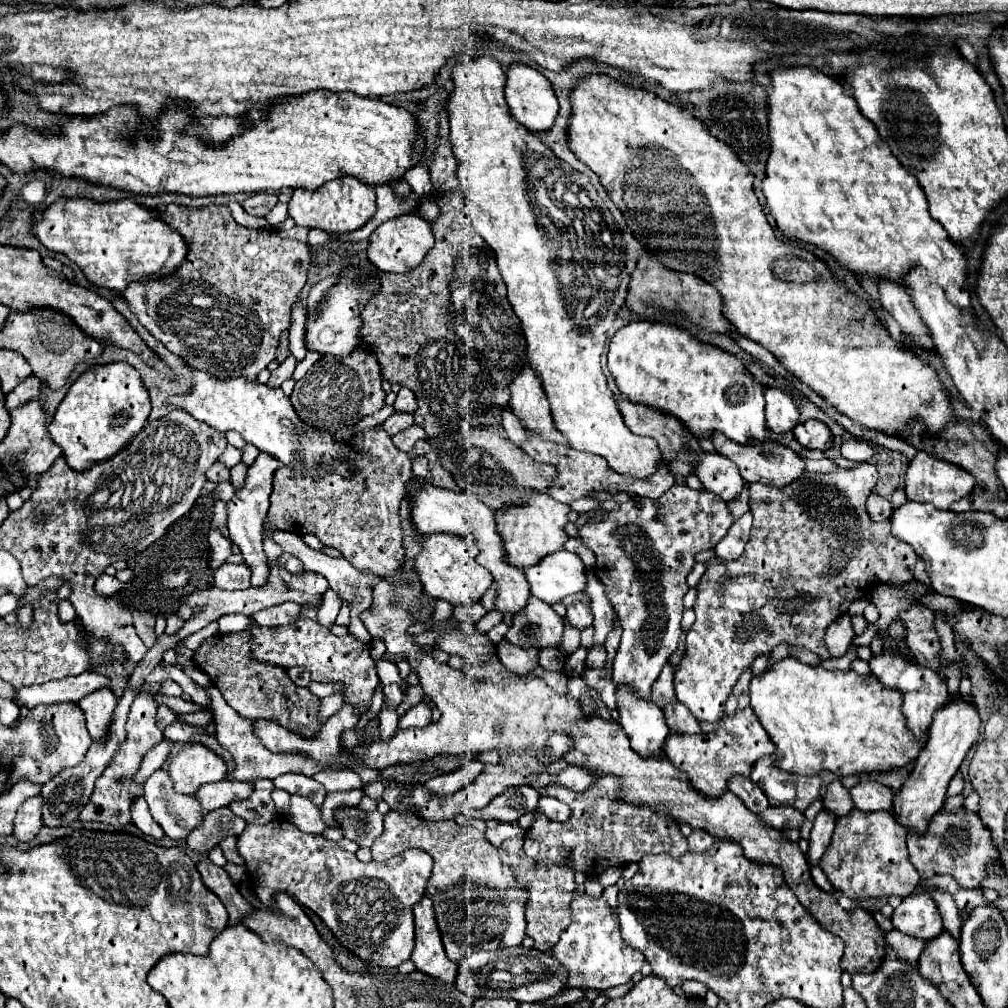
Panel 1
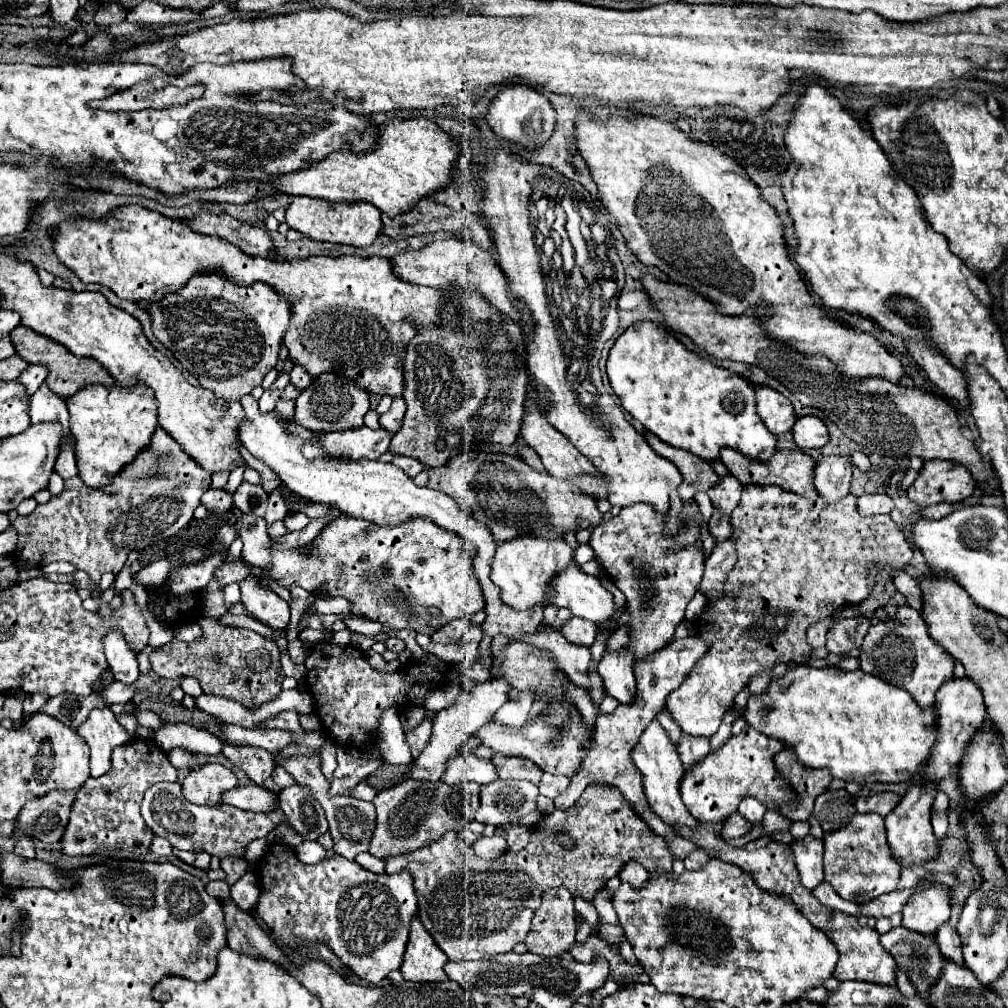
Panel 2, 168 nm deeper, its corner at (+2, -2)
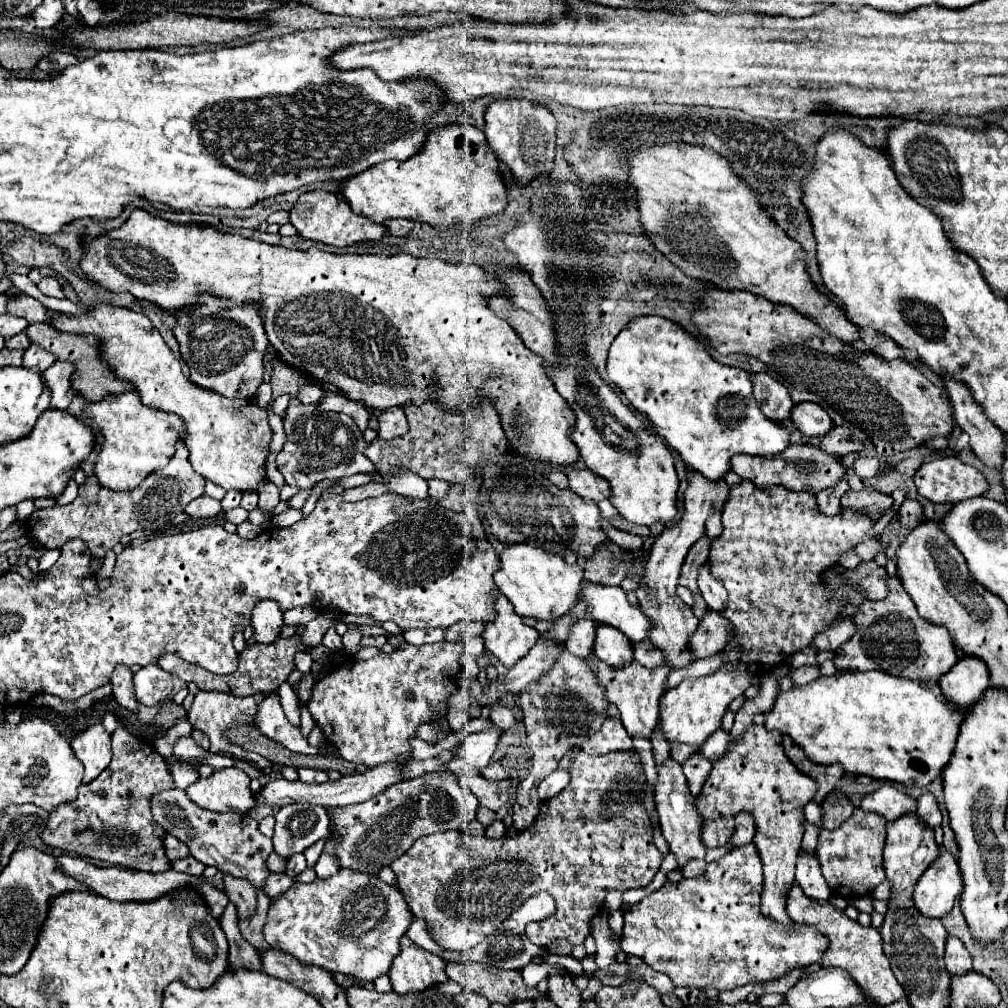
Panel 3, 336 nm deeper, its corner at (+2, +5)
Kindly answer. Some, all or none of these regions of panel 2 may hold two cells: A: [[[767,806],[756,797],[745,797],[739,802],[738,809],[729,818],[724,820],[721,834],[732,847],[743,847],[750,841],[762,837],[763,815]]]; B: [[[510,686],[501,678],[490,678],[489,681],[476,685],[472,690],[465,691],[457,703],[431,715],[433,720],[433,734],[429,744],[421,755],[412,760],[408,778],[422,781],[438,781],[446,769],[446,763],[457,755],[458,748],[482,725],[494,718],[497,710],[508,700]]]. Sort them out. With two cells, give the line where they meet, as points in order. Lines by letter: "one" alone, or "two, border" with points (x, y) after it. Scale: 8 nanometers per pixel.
A: two, border (736, 812), (750, 822), (760, 822)
B: one

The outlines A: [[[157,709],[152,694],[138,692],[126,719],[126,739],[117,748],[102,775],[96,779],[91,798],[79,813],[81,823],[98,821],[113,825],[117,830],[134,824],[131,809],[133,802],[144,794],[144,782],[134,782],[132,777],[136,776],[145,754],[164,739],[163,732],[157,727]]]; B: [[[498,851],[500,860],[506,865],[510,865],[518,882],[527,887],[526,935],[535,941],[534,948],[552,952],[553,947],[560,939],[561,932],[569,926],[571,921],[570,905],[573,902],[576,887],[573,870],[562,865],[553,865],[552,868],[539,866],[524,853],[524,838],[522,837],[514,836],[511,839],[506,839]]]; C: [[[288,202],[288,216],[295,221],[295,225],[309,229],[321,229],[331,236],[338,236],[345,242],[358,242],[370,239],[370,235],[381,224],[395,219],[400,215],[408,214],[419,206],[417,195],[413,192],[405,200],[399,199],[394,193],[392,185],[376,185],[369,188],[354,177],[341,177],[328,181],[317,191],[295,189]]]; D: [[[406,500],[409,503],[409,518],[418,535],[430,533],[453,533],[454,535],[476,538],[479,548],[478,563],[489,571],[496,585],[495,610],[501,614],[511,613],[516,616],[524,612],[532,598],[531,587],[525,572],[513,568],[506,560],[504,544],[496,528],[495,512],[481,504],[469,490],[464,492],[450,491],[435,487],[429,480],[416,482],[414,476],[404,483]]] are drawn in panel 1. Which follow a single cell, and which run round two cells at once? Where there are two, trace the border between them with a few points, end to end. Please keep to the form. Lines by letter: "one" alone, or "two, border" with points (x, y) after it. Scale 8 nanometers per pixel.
A: one
B: one
C: two, border (374, 188), (375, 211), (372, 216), (359, 228), (341, 233), (338, 236)
D: one

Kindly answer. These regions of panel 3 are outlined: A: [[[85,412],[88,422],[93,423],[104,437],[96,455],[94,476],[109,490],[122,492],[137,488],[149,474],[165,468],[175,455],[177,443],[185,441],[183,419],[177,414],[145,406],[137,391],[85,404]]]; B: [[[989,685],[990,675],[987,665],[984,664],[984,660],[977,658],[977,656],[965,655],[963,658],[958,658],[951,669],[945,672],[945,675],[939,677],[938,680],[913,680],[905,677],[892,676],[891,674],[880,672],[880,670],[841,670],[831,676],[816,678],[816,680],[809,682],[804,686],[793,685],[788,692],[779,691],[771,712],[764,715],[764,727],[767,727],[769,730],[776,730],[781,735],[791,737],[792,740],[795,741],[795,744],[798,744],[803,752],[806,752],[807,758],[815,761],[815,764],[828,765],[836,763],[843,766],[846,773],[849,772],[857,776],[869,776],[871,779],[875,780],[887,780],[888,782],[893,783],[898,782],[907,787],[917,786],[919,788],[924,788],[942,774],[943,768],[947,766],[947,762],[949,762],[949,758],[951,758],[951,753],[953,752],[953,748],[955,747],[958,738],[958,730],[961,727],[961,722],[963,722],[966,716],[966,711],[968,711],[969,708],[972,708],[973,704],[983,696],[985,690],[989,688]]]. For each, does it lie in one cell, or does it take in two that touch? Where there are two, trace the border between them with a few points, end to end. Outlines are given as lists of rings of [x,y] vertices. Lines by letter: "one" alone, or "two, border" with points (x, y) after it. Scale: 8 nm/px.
A: one
B: two, border (938, 680), (938, 686), (945, 698), (965, 711)

